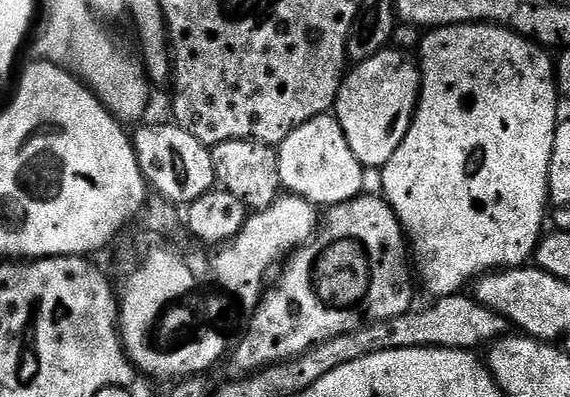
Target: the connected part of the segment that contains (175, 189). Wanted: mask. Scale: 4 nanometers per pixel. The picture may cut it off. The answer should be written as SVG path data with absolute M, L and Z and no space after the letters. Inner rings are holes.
M173 121L149 123L142 125L147 127L139 126L137 128L139 131L133 132L132 135L134 152L147 184L153 190L155 187L158 190L155 192L166 202L175 205L189 205L192 201L196 201L196 197L204 197L204 193L215 190L216 180L210 156L211 148L196 141L192 133L188 133Z

